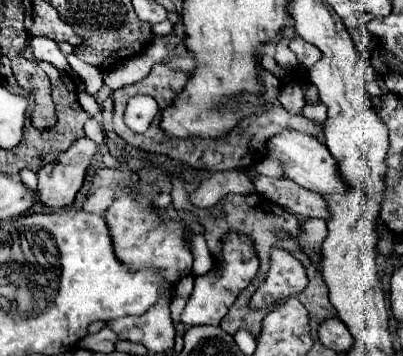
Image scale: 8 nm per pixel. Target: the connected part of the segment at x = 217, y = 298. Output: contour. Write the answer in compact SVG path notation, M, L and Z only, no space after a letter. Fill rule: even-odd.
M228 232L222 238L222 264L216 264L208 274L194 278L194 290L190 294L190 300L182 312L182 322L188 326L202 326L212 324L218 326L220 320L226 316L228 308L234 304L238 294L256 278L260 260L256 258L256 250L252 246L252 240L246 238L246 234ZM246 274L246 278L242 278Z

